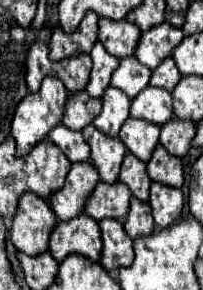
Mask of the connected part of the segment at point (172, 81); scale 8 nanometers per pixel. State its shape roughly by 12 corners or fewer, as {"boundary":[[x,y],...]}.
{"boundary":[[169,57],[153,71],[151,87],[171,93],[181,79]]}

